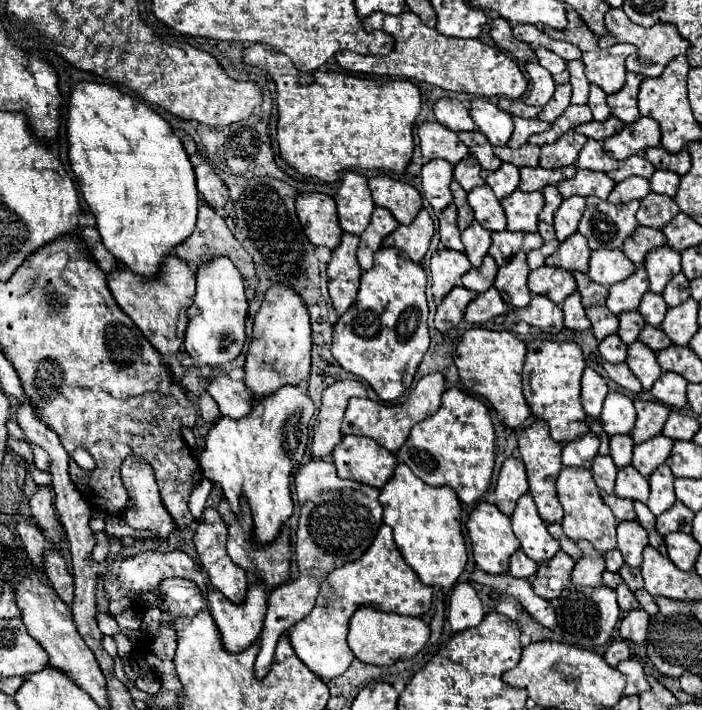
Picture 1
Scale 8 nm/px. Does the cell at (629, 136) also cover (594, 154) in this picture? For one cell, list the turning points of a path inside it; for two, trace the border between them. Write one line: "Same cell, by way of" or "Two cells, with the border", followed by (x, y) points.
Two cells, with the border (602, 143), (605, 152), (611, 158), (620, 161)

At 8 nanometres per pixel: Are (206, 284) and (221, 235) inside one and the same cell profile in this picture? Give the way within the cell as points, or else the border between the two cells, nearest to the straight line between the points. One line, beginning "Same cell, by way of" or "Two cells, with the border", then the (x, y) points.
Two cells, with the border (195, 268), (202, 259), (206, 259), (211, 256), (230, 258), (235, 263), (235, 266), (239, 269), (240, 275), (244, 278), (248, 290)

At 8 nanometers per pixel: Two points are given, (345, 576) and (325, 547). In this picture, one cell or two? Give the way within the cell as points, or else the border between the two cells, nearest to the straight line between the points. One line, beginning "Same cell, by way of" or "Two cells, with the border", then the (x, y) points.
Two cells, with the border (307, 615), (315, 607), (321, 584), (325, 581), (325, 578), (333, 570), (360, 558), (373, 543), (379, 529)

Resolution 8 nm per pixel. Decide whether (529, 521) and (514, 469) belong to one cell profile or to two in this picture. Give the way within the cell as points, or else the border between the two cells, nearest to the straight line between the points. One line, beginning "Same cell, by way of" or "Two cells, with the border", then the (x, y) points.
Two cells, with the border (511, 517), (513, 515), (516, 503), (519, 501), (519, 498), (521, 498), (521, 496), (524, 496), (528, 491), (530, 491)

